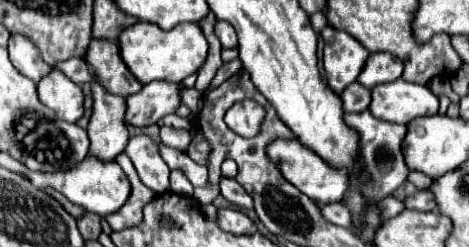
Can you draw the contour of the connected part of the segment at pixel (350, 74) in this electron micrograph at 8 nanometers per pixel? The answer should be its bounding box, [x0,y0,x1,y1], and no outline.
[320,27,370,93]

